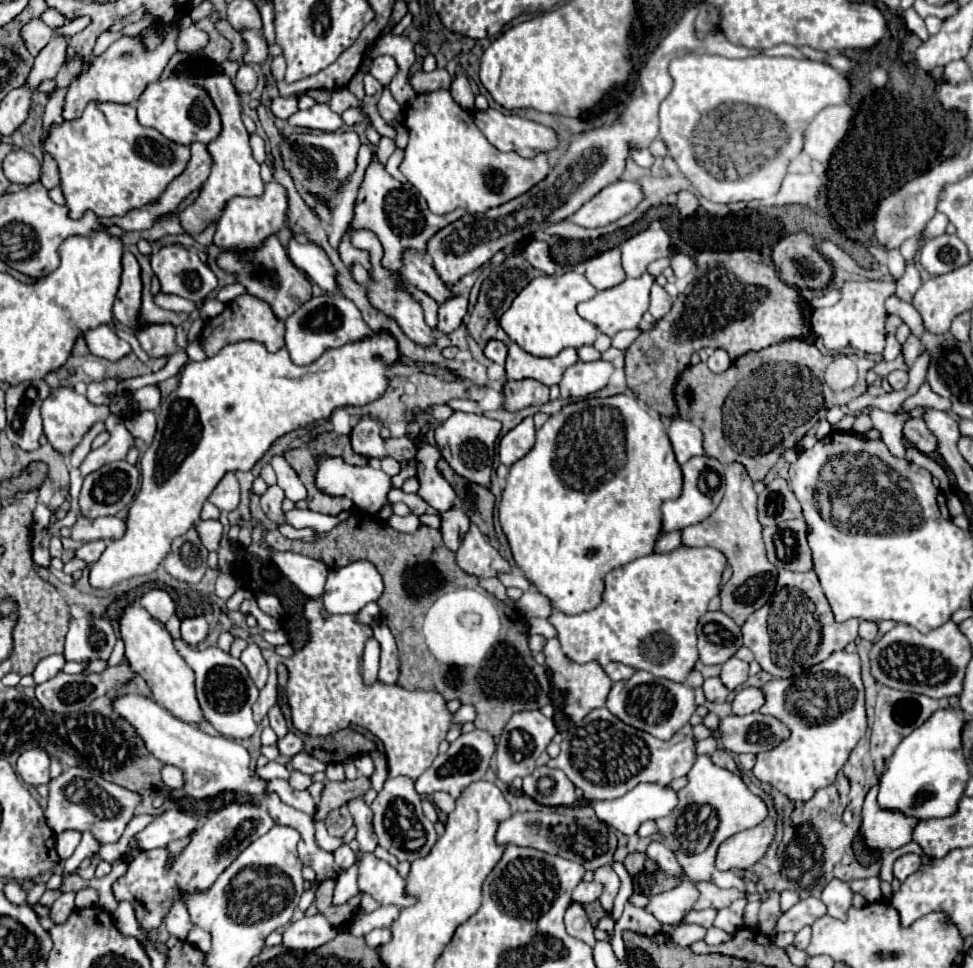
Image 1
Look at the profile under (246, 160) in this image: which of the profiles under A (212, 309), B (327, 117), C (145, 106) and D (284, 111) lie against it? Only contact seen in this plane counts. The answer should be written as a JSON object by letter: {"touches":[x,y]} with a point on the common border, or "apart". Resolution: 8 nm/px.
{"A":"apart","B":"apart","C":{"touches":[215,108]},"D":"apart"}

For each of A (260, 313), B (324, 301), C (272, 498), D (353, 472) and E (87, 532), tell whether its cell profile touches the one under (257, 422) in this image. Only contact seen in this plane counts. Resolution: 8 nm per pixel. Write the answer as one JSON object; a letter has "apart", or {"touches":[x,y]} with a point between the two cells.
{"A":{"touches":[248,340]},"B":{"touches":[323,353]},"C":"apart","D":"apart","E":{"touches":[122,534]}}

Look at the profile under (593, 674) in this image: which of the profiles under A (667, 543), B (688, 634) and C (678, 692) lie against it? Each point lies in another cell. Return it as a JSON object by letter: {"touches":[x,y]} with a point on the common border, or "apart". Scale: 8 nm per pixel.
{"A":"apart","B":{"touches":[571,659]},"C":{"touches":[607,693]}}

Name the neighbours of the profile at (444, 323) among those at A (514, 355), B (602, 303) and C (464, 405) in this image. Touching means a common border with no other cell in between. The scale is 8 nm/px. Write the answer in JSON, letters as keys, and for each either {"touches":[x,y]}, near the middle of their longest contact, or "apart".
{"A":"apart","B":"apart","C":"apart"}

